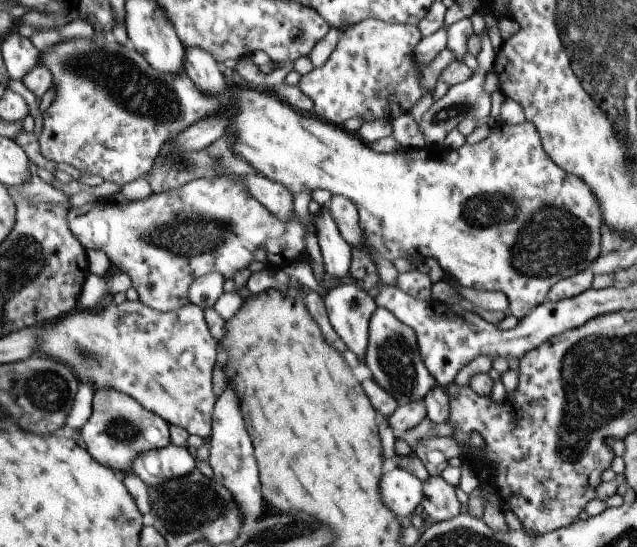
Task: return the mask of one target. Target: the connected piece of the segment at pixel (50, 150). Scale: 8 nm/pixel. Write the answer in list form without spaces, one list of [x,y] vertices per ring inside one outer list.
[[[79,37],[70,39],[69,41],[62,41],[47,48],[42,52],[42,64],[45,68],[53,74],[54,84],[56,89],[55,99],[50,105],[50,108],[42,114],[43,128],[39,136],[39,143],[41,144],[41,153],[50,160],[50,162],[64,163],[76,167],[82,174],[96,174],[104,178],[106,181],[116,182],[121,187],[142,178],[154,168],[156,160],[162,153],[163,146],[171,139],[175,139],[180,133],[183,133],[187,128],[196,124],[198,121],[204,120],[208,117],[224,114],[227,111],[233,111],[231,123],[227,128],[227,134],[230,137],[235,137],[233,142],[234,154],[242,157],[250,166],[256,170],[262,177],[269,178],[271,181],[282,183],[287,186],[292,194],[297,195],[304,191],[316,190],[316,188],[326,189],[333,195],[344,195],[350,198],[352,202],[356,203],[360,215],[360,226],[365,232],[365,241],[363,245],[352,243],[353,255],[351,258],[349,276],[356,280],[355,284],[362,290],[368,292],[370,288],[378,286],[382,283],[381,276],[379,275],[378,267],[376,266],[373,253],[382,255],[385,259],[394,262],[398,258],[406,258],[412,263],[423,260],[425,258],[434,258],[441,267],[441,270],[448,280],[455,281],[456,284],[464,286],[464,288],[475,288],[476,290],[498,290],[506,296],[508,301],[508,308],[510,314],[514,318],[522,318],[526,316],[536,305],[543,303],[551,286],[563,279],[572,276],[574,273],[583,271],[590,266],[591,262],[600,255],[599,240],[602,230],[601,212],[597,209],[597,202],[589,189],[589,186],[576,175],[567,173],[562,170],[552,159],[544,152],[541,147],[539,134],[536,132],[533,124],[524,121],[519,125],[506,125],[498,122],[490,128],[486,138],[474,144],[464,143],[460,148],[448,149],[441,144],[429,144],[428,146],[419,149],[402,149],[394,151],[393,153],[378,153],[370,148],[358,133],[348,131],[344,127],[333,125],[326,122],[318,116],[306,116],[299,110],[296,110],[291,104],[288,104],[284,99],[276,96],[274,93],[266,92],[256,88],[235,88],[229,86],[226,92],[221,95],[214,96],[204,93],[196,86],[196,83],[190,78],[186,71],[179,73],[165,73],[157,68],[154,68],[148,59],[140,54],[134,46],[124,46],[111,38],[96,38],[91,40],[90,37]]]

